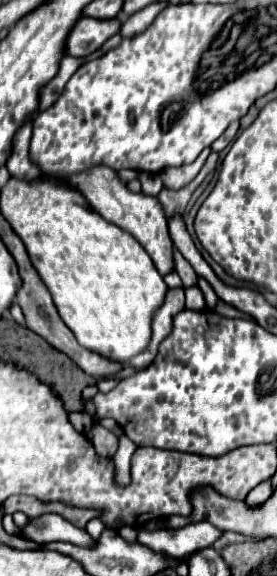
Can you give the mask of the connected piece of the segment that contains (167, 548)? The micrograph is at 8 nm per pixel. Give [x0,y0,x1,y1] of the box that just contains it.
[138,522,222,560]

